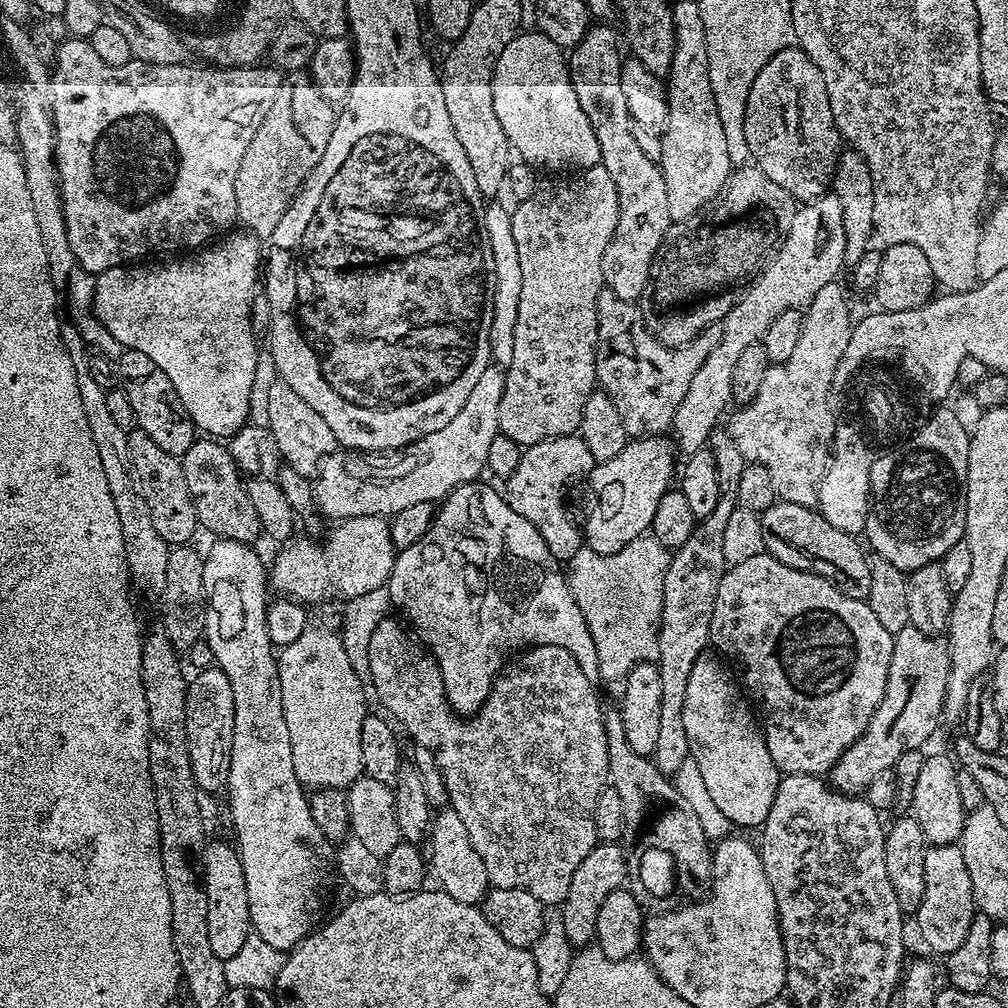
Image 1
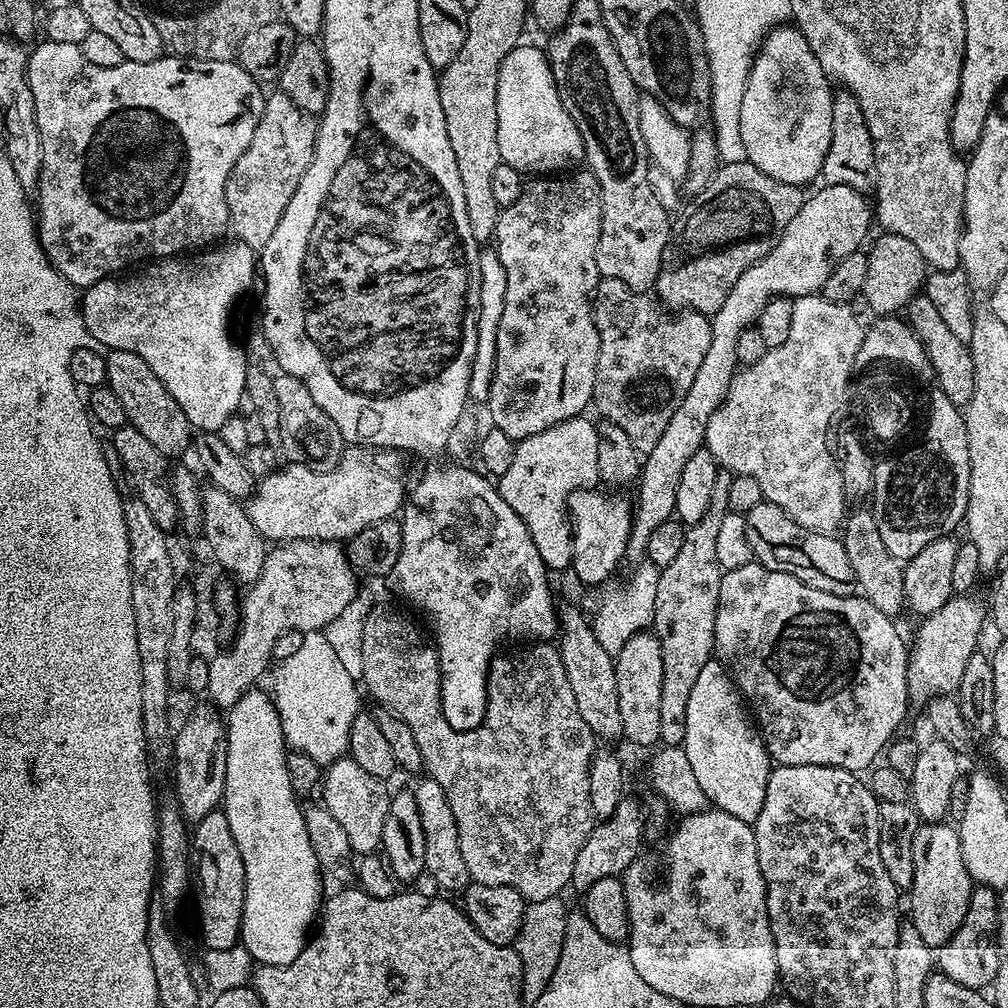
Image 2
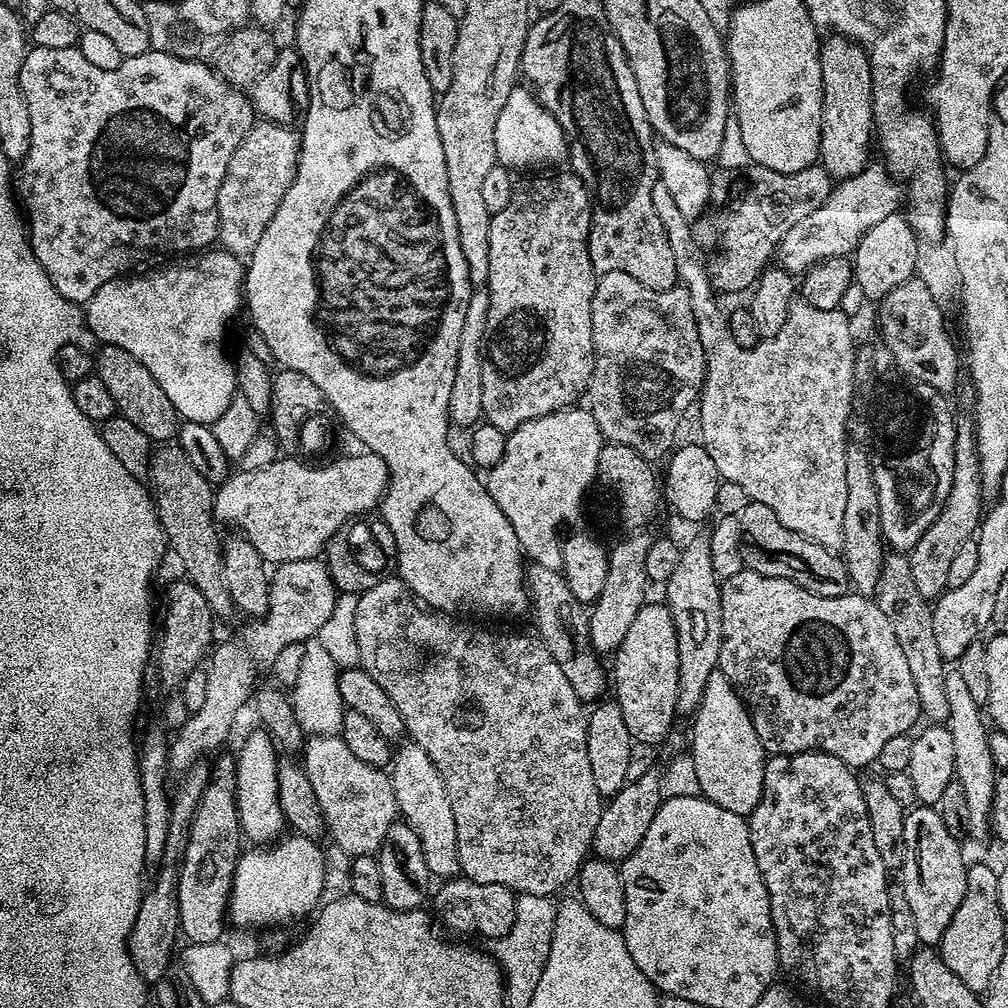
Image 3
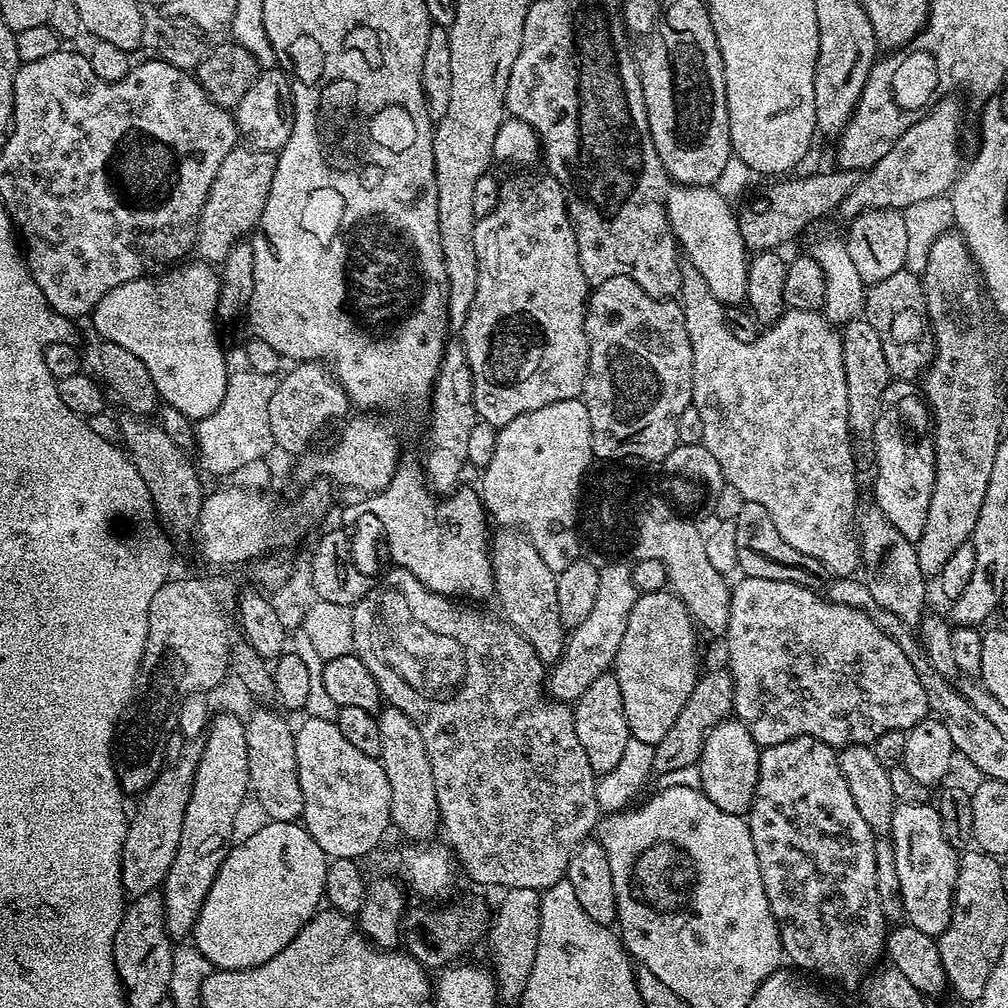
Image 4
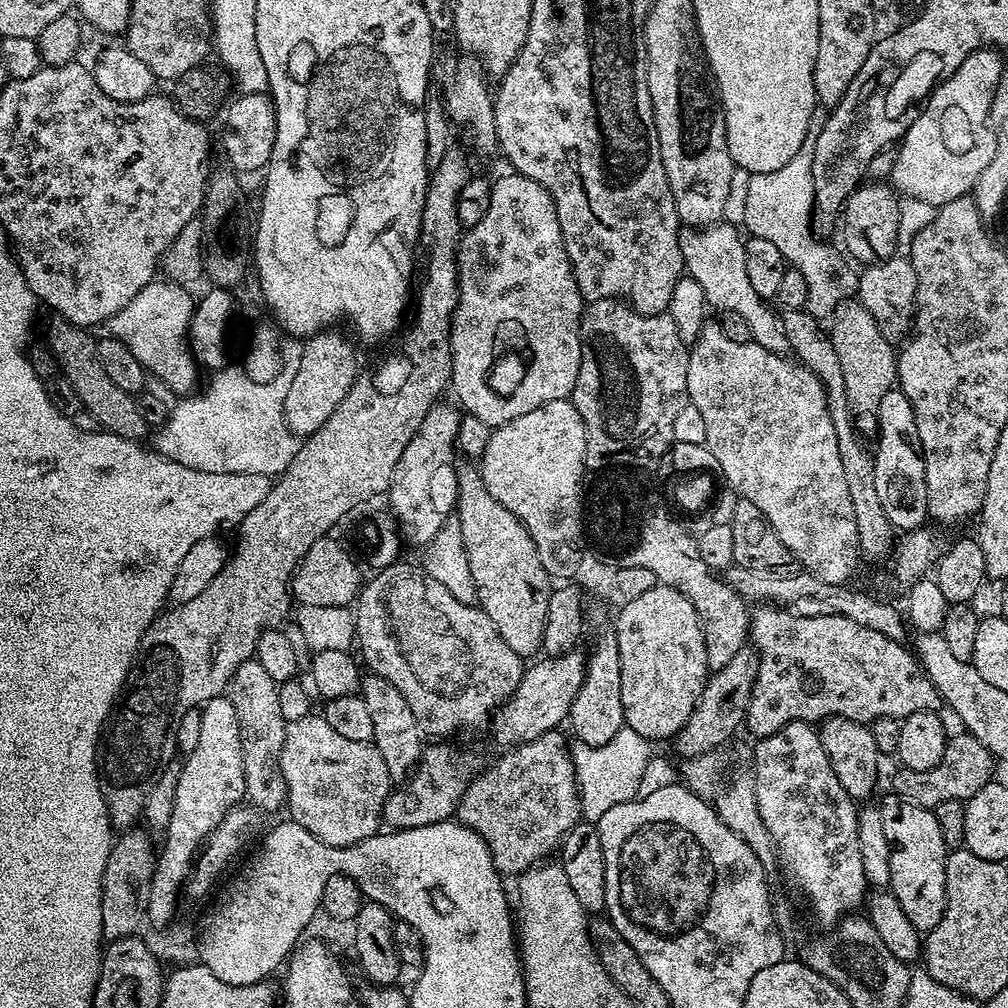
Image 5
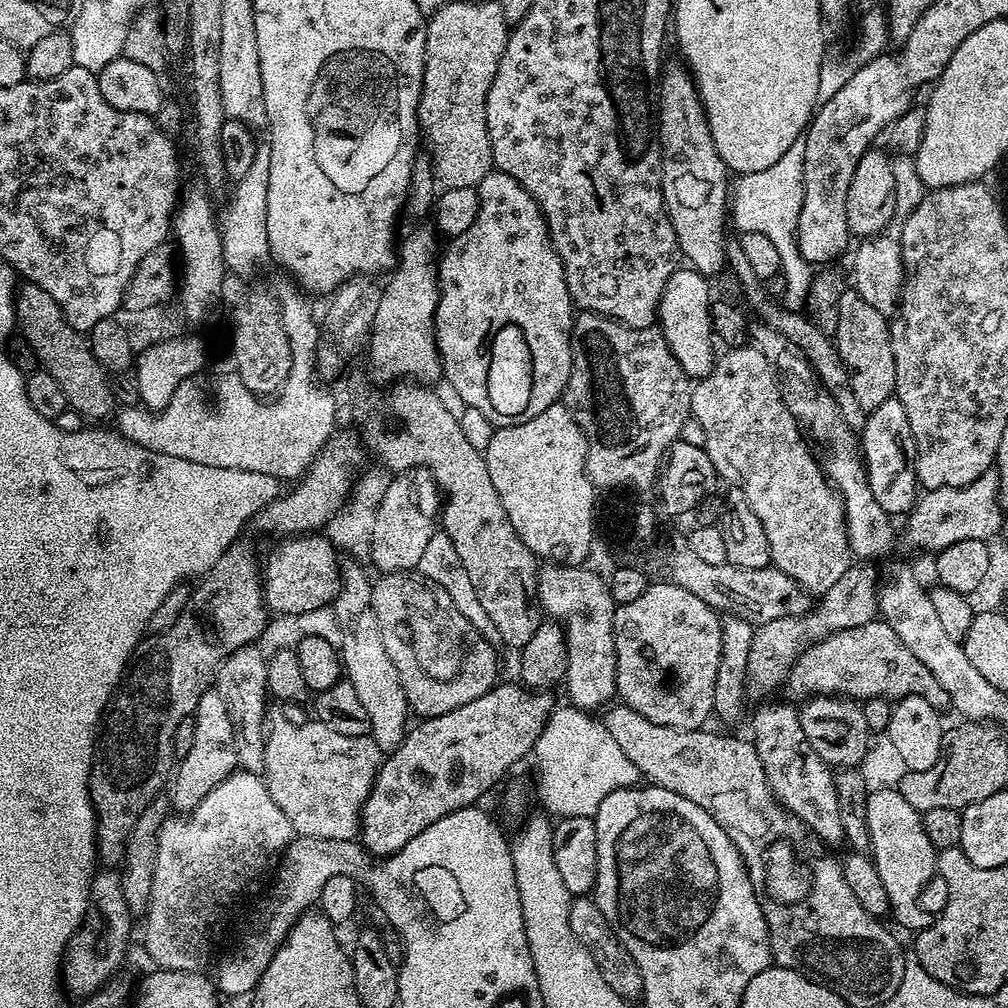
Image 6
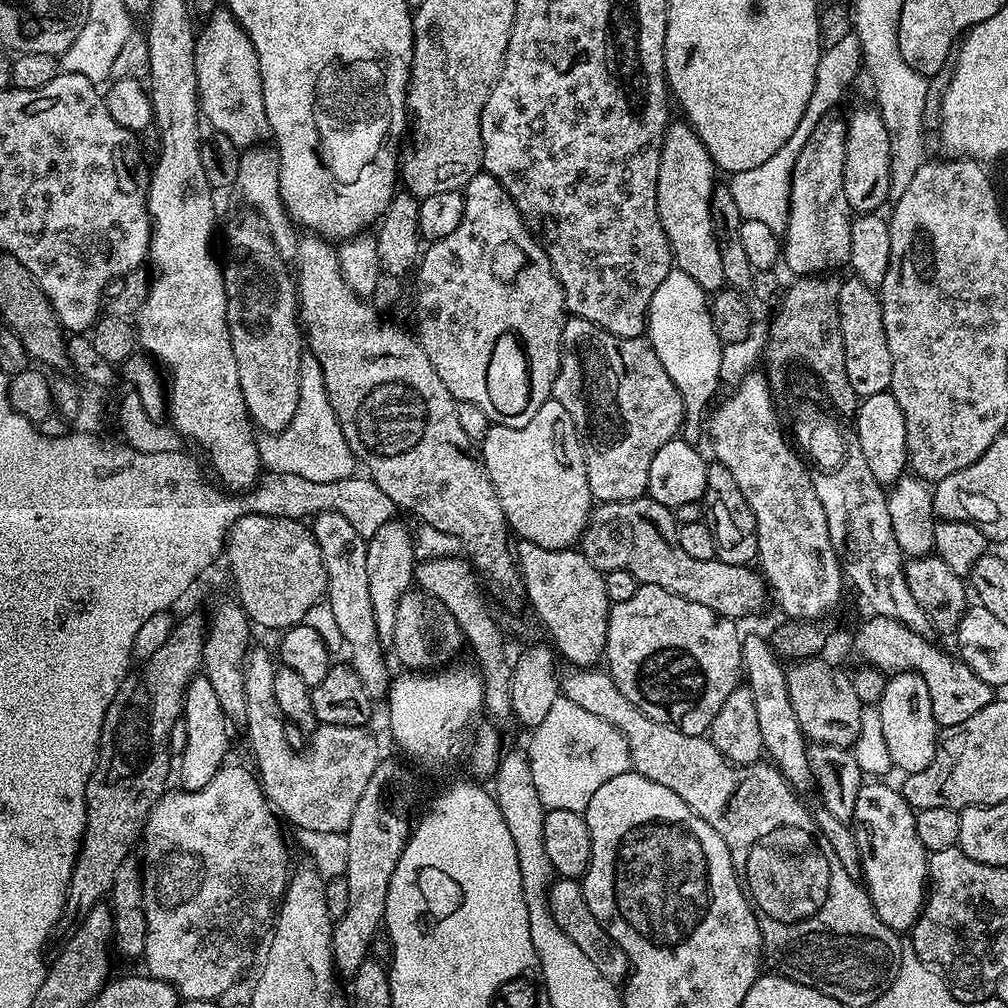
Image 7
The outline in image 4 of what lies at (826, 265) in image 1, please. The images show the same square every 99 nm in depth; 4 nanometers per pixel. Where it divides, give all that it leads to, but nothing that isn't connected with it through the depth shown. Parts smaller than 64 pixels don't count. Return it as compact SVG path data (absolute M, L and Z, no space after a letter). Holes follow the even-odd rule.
M944 98L948 100L937 99L933 103L930 111L927 114L921 115L918 122L914 122L914 126L910 126L910 130L906 130L906 134L902 134L902 138L898 138L898 142L890 150L890 154L886 154L886 158L882 158L877 164L862 176L861 182L858 186L851 190L850 194L841 202L838 209L839 215L848 216L847 218L855 218L860 215L861 212L869 212L871 208L895 208L897 210L903 210L914 206L914 202L926 202L926 198L934 198L935 196L945 195L951 189L952 185L956 183L956 177L960 175L962 171L962 160L960 164L960 104L956 101L956 98ZM628 562L620 563L624 564L608 564L600 568L598 594L594 597L590 618L567 633L566 643L559 653L560 661L553 668L551 665L546 691L553 700L576 701L579 696L586 694L586 686L590 686L594 678L609 671L616 663L618 646L622 646L622 638L626 635L626 618L630 618L630 610L634 610L638 595L632 577L633 565Z

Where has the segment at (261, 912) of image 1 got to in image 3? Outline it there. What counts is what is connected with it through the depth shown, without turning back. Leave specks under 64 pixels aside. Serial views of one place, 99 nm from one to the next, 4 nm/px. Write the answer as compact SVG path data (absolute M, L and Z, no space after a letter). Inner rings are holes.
M252 732L244 740L240 753L235 753L236 762L236 810L240 819L240 830L252 839L256 846L267 846L279 839L286 825L282 806L278 802L278 759L277 745L268 732Z

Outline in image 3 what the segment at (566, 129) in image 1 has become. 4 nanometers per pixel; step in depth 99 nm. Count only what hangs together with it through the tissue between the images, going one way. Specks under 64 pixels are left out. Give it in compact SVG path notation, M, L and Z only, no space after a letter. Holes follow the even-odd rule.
M523 87L512 89L510 98L506 98L506 106L502 106L502 114L498 114L498 126L494 126L496 163L509 170L540 170L543 169L540 168L543 164L556 164L560 159L563 161L567 157L568 139L551 112L540 105L540 101L527 87Z

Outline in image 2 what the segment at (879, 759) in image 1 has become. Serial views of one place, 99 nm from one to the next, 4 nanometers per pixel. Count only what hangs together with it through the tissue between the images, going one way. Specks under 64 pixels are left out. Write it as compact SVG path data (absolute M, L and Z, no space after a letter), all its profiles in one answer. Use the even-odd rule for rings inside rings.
M956 594L942 606L942 610L934 610L934 614L923 617L919 621L920 629L916 637L910 640L908 653L908 698L913 705L927 705L938 696L955 693L962 682L962 674L966 671L966 662L970 662L972 653L977 651L980 631L986 628L986 608L975 600L972 594Z

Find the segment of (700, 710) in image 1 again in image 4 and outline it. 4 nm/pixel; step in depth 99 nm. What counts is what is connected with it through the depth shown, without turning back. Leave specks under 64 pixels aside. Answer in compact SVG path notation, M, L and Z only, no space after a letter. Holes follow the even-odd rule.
M729 718L714 726L700 755L700 788L726 814L744 816L752 806L752 795L758 782L758 762L761 749L754 742L750 730L742 721Z

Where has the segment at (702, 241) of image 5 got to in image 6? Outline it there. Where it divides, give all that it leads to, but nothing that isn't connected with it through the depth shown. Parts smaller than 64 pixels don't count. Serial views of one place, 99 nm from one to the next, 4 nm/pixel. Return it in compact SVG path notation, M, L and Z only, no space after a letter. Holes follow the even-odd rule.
M757 323L751 329L750 340L771 364L772 373L776 375L780 392L784 395L788 408L800 421L807 439L818 449L820 466L832 487L840 493L840 498L844 501L849 553L864 562L872 562L875 561L875 556L886 555L892 548L893 521L888 513L882 510L882 506L874 502L874 494L870 494L868 476L860 457L857 435L843 421L831 394L821 387L820 380L806 354L777 330L772 330L765 324Z

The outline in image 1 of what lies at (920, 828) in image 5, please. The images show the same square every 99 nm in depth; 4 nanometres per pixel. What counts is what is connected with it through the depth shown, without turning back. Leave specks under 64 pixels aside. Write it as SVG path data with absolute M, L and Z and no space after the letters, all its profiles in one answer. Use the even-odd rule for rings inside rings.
M956 844L929 846L926 850L926 894L922 894L922 902L917 906L914 919L924 944L932 952L947 954L958 950L970 931L970 922L978 914L974 886L970 882L970 870L966 870L966 858L962 858L962 850Z

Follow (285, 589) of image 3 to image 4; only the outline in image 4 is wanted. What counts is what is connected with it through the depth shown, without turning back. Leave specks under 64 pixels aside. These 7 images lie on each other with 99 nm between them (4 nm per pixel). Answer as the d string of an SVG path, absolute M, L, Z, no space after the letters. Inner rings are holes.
M189 739L181 760L161 768L156 781L144 789L137 799L141 800L136 804L136 813L131 813L120 859L122 886L129 897L135 898L157 891L163 885L170 870L170 862L174 862L178 842L182 838L182 822L186 818L196 764L203 749L203 743L199 739Z

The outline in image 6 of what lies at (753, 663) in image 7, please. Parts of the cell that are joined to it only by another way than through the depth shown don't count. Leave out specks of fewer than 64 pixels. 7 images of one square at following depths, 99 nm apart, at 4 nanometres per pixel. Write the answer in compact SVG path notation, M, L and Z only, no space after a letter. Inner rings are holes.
M795 703L792 704L764 704L752 716L752 733L750 739L756 745L758 758L762 758L762 770L766 770L766 778L770 790L776 796L776 801L787 812L794 814L810 829L819 840L829 846L835 846L844 840L844 827L842 826L842 810L838 806L838 794L836 793L836 777L833 769L814 754L814 746L806 738L802 730L800 714Z

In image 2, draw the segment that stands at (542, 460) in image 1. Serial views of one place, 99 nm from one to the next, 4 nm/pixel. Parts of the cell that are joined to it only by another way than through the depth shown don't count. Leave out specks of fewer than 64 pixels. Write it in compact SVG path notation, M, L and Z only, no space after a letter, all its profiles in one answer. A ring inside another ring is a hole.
M581 414L566 422L558 422L558 426L550 426L550 430L542 430L542 434L534 434L530 438L519 441L514 450L514 463L498 478L498 487L504 504L522 518L526 530L530 530L530 538L534 538L534 546L538 546L538 554L542 554L542 562L550 570L567 569L572 562L572 526L568 513L568 499L572 492L588 490L592 483L600 480L598 470L598 438L600 429Z

